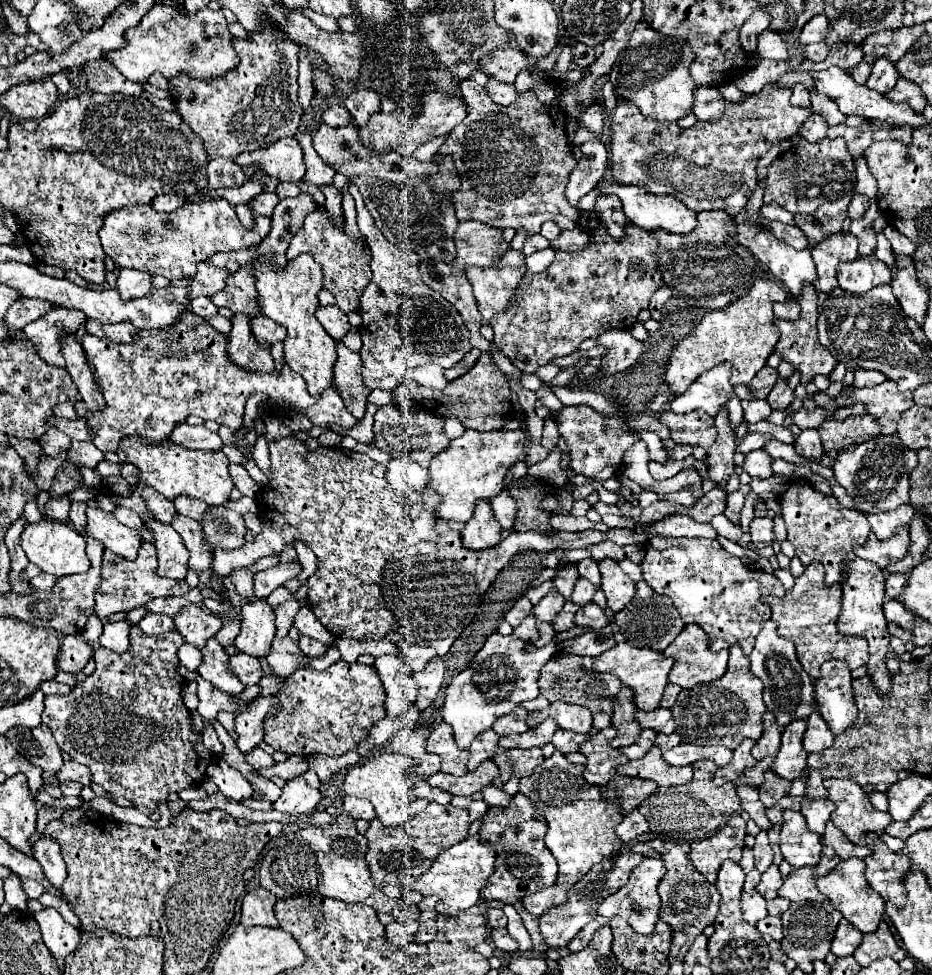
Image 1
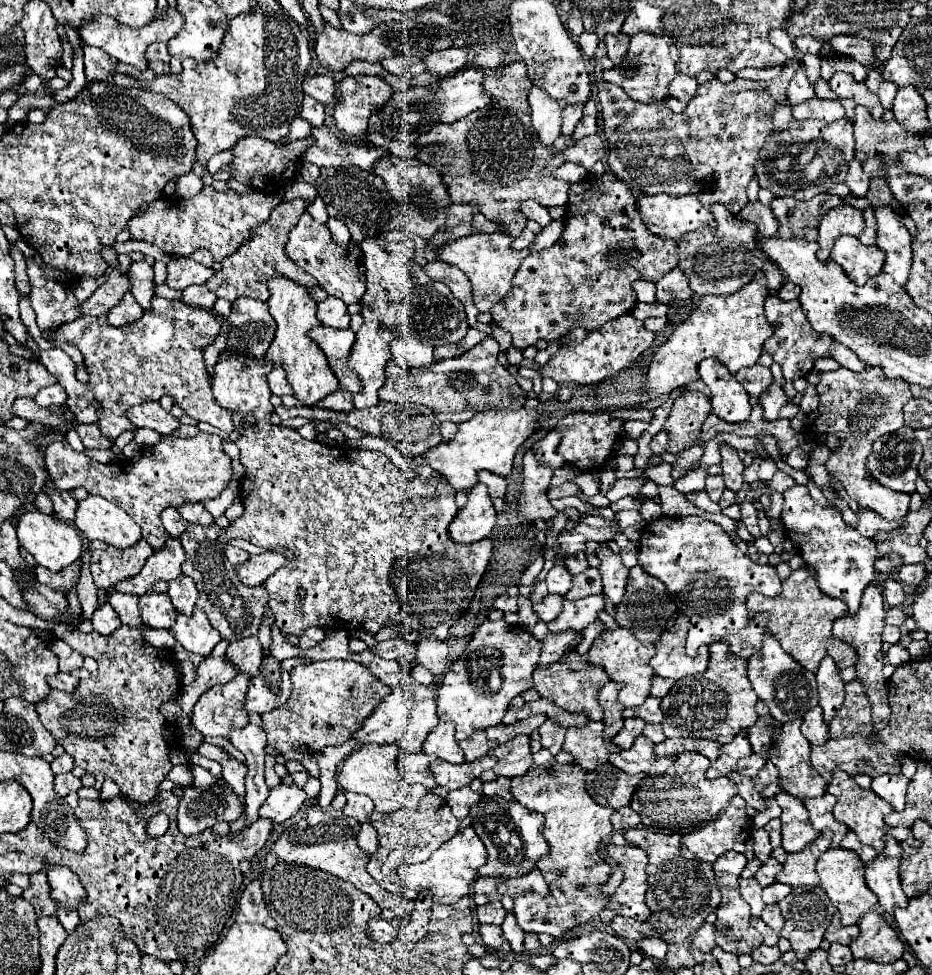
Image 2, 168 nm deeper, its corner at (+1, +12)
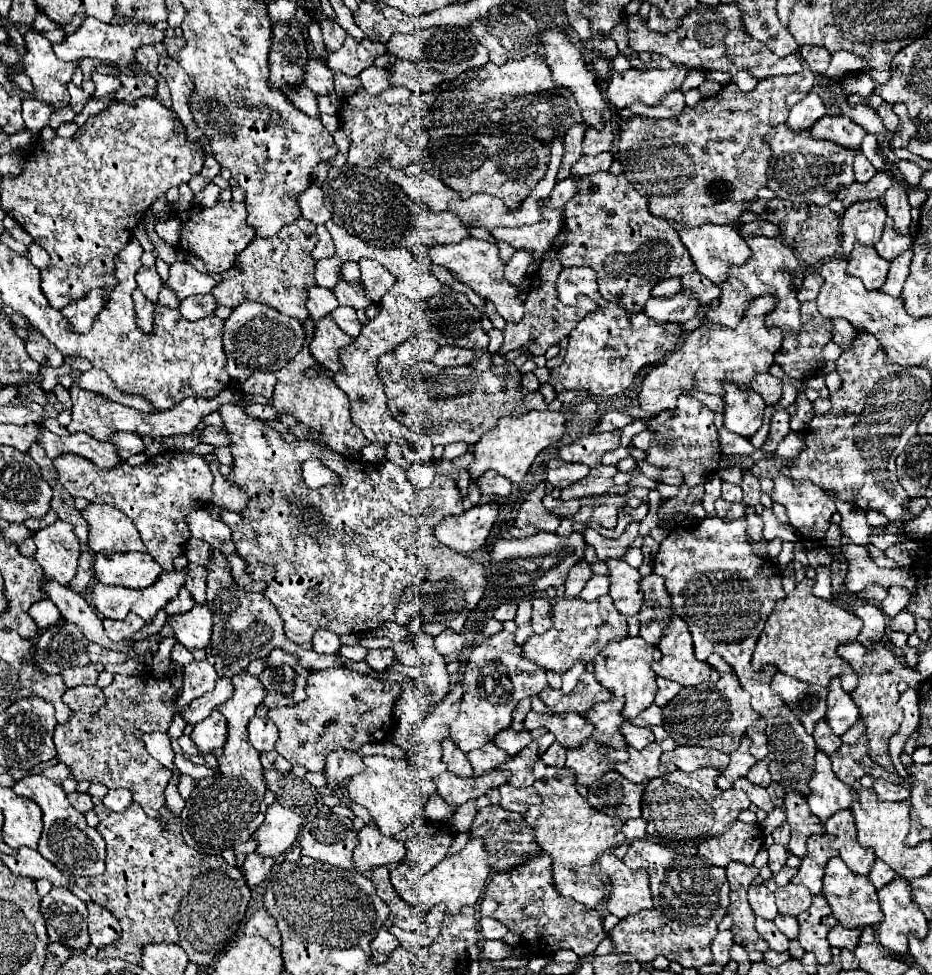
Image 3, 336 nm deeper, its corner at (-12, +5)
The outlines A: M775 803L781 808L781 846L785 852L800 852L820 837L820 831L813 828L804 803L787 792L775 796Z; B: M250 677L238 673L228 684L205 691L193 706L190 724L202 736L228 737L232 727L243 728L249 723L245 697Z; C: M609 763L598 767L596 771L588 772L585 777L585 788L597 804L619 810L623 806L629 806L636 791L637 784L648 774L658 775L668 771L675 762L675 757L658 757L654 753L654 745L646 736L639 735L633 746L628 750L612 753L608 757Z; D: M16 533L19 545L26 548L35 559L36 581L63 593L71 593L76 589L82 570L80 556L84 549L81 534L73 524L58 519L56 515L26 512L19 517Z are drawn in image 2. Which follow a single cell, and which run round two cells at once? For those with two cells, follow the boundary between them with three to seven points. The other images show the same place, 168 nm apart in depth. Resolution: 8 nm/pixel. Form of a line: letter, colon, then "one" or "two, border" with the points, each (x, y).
A: one
B: one
C: two, border (609, 763), (612, 763), (626, 773), (642, 772), (645, 775)
D: two, border (79, 561), (76, 560), (59, 571), (51, 571), (40, 565), (36, 566)

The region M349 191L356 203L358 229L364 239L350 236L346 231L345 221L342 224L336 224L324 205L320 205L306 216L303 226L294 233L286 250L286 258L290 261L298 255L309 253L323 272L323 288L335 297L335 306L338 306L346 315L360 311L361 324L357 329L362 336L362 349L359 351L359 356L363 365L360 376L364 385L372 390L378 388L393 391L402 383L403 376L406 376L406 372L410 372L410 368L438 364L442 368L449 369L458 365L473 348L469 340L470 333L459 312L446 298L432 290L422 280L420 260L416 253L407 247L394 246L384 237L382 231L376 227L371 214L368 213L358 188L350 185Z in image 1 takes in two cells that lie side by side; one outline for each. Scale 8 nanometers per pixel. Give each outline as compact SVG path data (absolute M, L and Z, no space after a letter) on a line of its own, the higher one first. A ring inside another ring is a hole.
M350 185L349 191L356 203L358 229L364 236L367 248L370 248L372 278L362 291L360 298L361 324L358 332L362 339L362 349L359 351L363 368L360 376L368 389L394 390L402 383L403 376L410 372L410 368L419 368L426 364L438 364L442 368L453 368L458 365L460 360L472 350L470 343L470 333L466 329L462 317L454 306L443 298L440 293L428 287L421 278L419 257L407 247L394 246L382 231L376 227L371 214L368 213L364 205L363 198L356 186Z
M320 205L306 216L303 226L294 233L286 250L287 261L303 253L309 253L319 264L324 276L323 288L335 297L335 306L338 306L346 315L359 311L362 291L372 278L371 252L370 248L367 248L366 241L350 236L346 231L345 221L342 224L336 224L324 205Z

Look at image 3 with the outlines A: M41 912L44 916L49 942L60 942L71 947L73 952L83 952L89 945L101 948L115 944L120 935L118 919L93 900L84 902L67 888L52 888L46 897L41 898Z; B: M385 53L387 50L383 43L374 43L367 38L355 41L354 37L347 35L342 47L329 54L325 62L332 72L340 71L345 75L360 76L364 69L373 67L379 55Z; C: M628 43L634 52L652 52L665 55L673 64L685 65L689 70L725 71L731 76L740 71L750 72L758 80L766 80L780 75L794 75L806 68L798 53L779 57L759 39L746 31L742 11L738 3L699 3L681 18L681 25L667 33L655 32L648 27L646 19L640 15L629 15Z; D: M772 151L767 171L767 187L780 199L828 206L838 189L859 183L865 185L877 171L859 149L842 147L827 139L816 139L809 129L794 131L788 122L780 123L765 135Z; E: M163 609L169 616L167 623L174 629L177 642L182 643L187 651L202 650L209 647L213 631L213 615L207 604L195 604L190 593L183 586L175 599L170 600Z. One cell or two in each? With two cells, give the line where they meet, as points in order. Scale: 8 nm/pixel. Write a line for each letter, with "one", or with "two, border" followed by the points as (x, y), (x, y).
A: two, border (85, 902), (86, 930), (89, 942)
B: one
C: one
D: two, border (860, 154), (852, 163), (855, 181)
E: two, border (194, 603), (185, 612), (169, 616)

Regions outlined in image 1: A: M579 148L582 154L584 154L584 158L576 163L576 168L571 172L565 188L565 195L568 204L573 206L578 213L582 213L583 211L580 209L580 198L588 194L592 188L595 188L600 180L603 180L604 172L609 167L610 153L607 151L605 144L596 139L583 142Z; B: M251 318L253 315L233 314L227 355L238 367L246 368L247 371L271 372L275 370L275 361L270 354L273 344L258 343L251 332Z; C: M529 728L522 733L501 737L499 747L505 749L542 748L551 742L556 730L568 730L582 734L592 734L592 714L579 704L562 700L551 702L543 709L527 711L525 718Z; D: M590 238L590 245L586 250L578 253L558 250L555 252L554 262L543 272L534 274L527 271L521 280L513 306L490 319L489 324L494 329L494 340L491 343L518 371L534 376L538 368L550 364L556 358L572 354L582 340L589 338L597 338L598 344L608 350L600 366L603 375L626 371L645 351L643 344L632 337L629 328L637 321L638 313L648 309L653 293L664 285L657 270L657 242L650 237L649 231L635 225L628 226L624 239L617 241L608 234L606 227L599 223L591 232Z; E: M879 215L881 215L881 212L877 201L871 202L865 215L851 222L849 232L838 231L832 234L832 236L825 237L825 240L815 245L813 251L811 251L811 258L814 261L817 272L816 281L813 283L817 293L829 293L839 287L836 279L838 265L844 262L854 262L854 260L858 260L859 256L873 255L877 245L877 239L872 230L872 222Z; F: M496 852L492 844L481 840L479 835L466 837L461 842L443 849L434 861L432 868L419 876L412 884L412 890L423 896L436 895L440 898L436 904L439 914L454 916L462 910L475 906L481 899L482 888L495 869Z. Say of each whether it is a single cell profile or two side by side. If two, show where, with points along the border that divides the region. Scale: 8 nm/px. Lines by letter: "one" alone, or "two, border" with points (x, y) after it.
A: one
B: one
C: two, border (529, 727), (550, 717), (558, 724), (559, 728)
D: two, border (628, 330), (609, 328), (596, 337)
E: two, border (849, 233), (856, 238), (856, 251), (859, 255)
F: one

